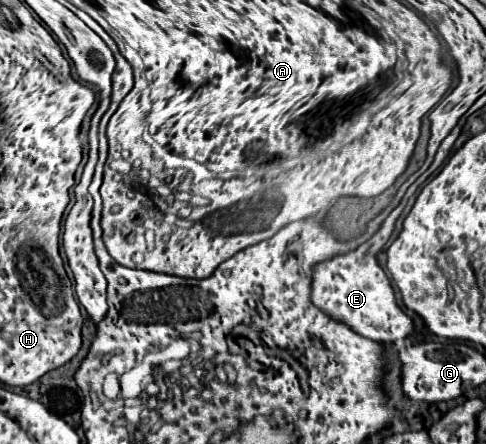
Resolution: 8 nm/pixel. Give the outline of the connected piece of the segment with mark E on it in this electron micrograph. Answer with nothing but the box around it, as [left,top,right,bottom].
[312,133,452,343]

